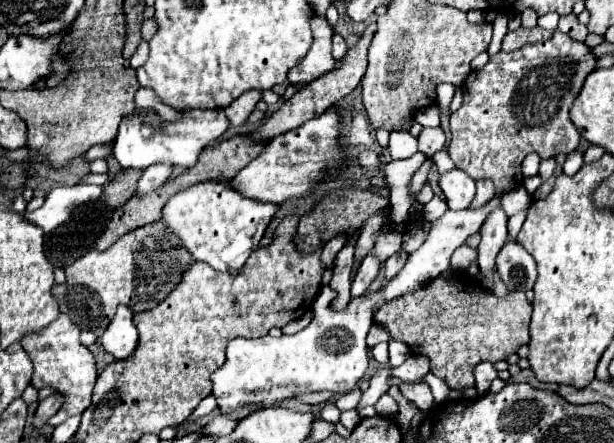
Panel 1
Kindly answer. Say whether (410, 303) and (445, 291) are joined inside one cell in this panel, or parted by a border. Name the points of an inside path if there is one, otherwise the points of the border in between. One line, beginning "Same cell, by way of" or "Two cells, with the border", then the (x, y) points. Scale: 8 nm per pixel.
Same cell, by way of (425, 302)

